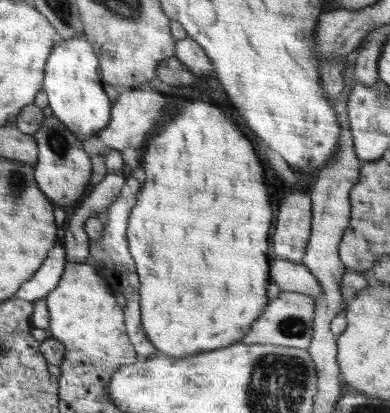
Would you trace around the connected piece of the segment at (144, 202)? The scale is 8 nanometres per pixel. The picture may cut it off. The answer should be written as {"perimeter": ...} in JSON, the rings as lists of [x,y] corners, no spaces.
{"perimeter":[[[194,100],[186,104],[178,113],[162,124],[160,132],[150,136],[145,144],[146,153],[141,158],[140,166],[146,172],[146,182],[138,194],[138,202],[132,208],[128,224],[127,239],[130,254],[135,260],[137,275],[139,276],[141,325],[146,333],[146,338],[157,348],[158,354],[184,358],[194,356],[206,350],[216,350],[222,346],[230,346],[234,342],[240,342],[248,334],[252,323],[264,312],[269,299],[266,296],[266,286],[270,281],[268,272],[268,234],[272,228],[272,206],[268,202],[268,192],[264,184],[264,170],[260,166],[260,158],[252,148],[252,142],[232,124],[230,118],[222,114],[222,110],[208,100]]]}

